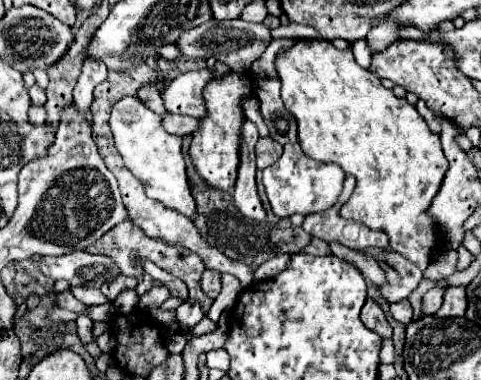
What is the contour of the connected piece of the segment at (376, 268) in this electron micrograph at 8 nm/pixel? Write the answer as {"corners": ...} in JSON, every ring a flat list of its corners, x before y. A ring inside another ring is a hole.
{"corners":[[331,244,331,250,333,250,335,256,347,258,347,262,353,262,353,264,363,272,363,276,365,276,367,280,371,280,375,286,383,286,383,282,387,282,381,266,377,264,377,260,367,258,367,256,359,254,357,250,349,250,349,248,341,246,341,244]]}

